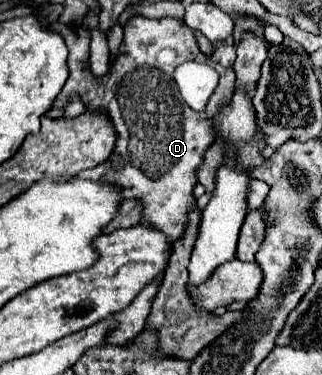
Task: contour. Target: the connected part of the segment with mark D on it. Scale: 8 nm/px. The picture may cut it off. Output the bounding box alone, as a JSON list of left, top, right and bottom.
[52,17,234,245]

